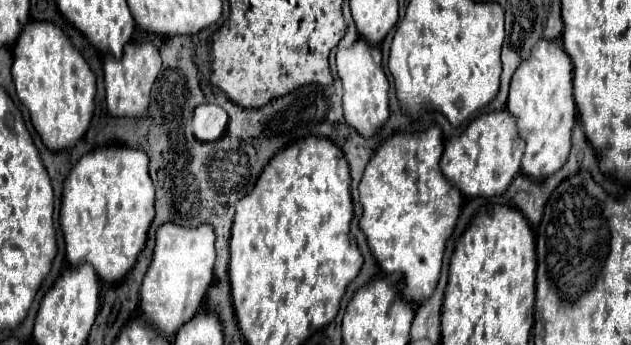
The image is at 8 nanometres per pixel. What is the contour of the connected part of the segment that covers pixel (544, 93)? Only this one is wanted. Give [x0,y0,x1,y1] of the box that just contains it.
[507,41,577,179]

